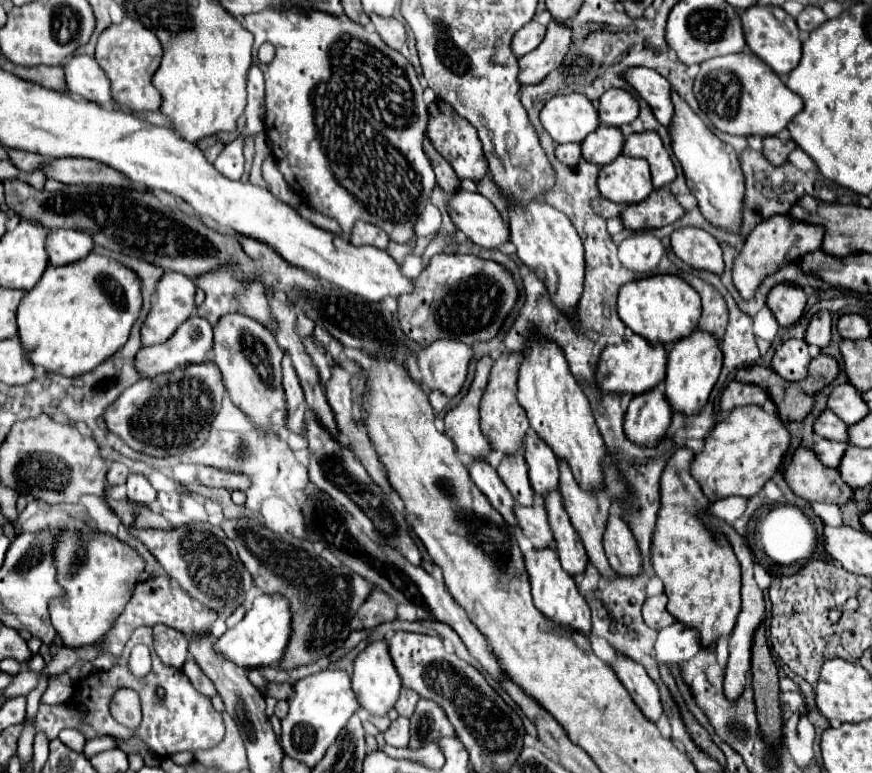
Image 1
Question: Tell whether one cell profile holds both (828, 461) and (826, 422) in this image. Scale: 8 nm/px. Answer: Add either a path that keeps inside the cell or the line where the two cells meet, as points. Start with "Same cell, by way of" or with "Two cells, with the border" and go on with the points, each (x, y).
Two cells, with the border (817, 437), (823, 439), (830, 439), (833, 441), (848, 442)

